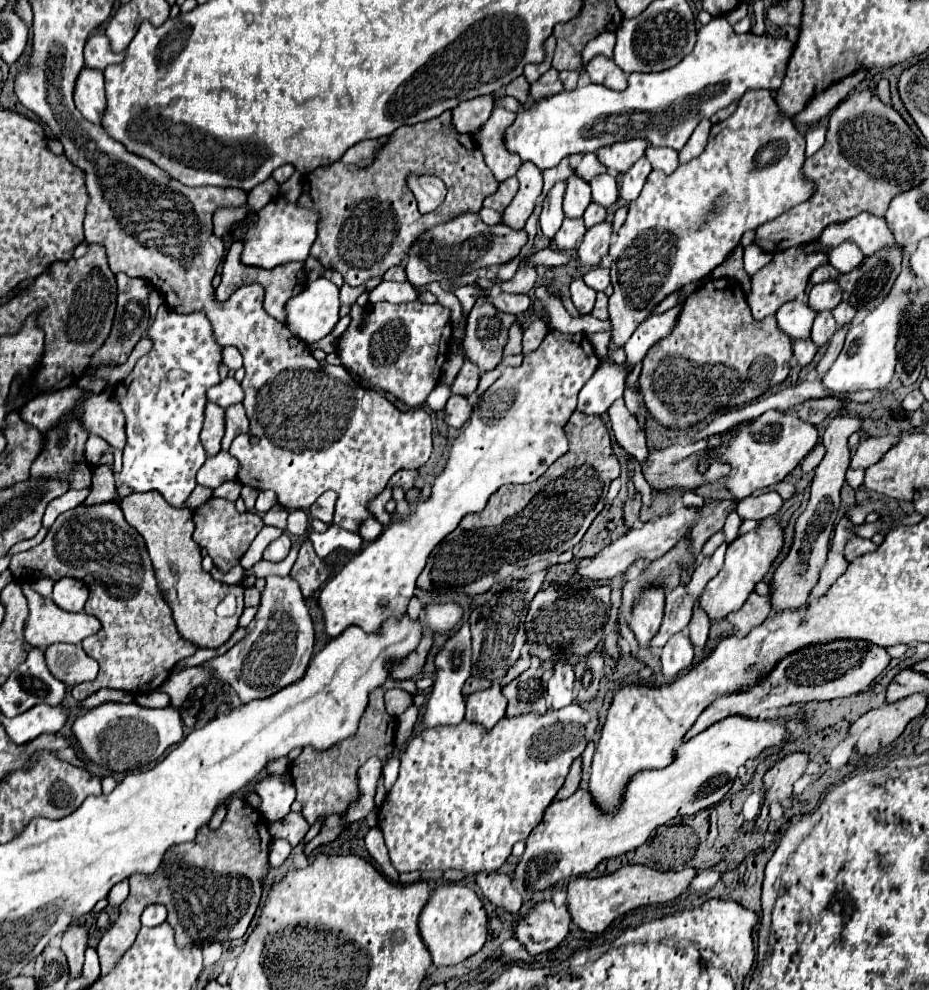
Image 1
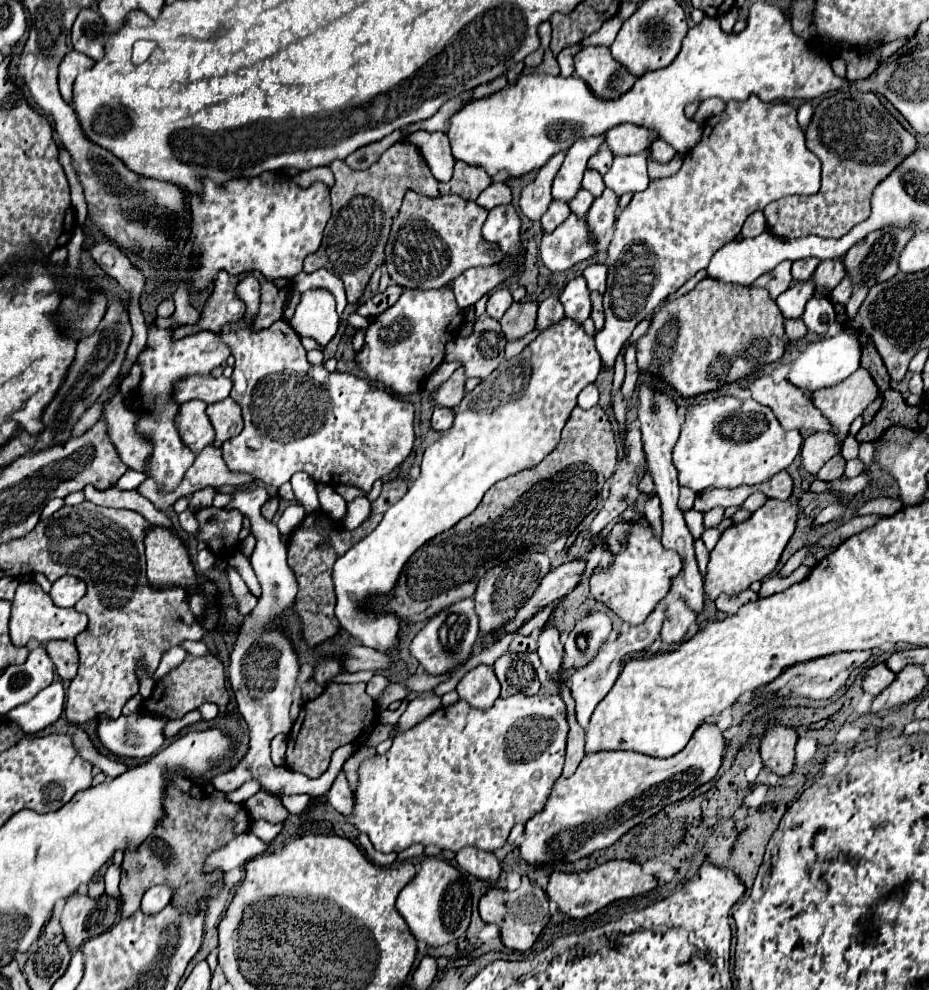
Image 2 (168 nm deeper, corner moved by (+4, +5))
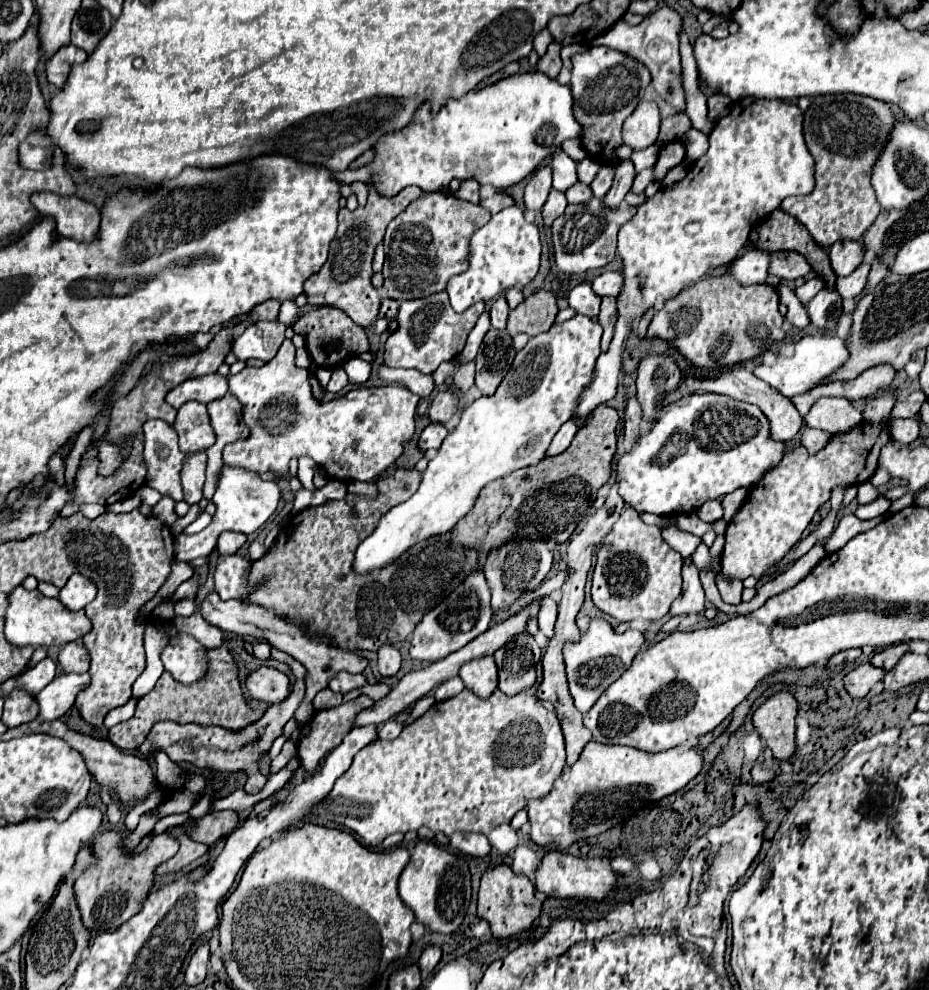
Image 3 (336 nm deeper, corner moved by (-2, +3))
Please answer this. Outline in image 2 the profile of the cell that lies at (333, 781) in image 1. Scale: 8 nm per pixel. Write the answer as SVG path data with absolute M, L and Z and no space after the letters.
M330 684L322 696L304 702L288 736L286 766L290 770L302 772L308 778L318 778L328 770L332 752L360 736L362 728L376 718L374 700L364 688L366 684Z

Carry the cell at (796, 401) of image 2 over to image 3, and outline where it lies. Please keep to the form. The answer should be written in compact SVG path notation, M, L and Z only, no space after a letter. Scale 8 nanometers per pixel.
M736 366L734 370L730 370L730 372L726 372L726 374L722 374L722 376L718 376L718 378L686 378L684 380L684 384L676 390L676 392L672 392L672 394L668 394L668 396L662 396L660 400L658 400L658 404L668 404L668 402L676 402L682 394L686 394L686 392L716 392L716 394L726 394L726 396L730 396L730 398L734 398L734 400L742 400L742 402L750 402L750 404L756 404L756 406L760 406L760 410L768 416L768 420L770 420L770 426L772 426L772 438L776 438L776 440L784 440L784 442L788 442L788 440L792 440L798 432L800 432L800 428L804 426L804 418L798 414L798 410L796 410L796 406L790 402L790 398L786 398L784 394L780 394L778 390L774 390L772 386L768 386L764 380L760 380L754 372L750 372L750 370L746 370L744 366Z

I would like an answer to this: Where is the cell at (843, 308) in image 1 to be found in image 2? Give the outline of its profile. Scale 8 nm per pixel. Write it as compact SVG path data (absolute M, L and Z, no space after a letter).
M844 276L842 282L834 288L834 292L832 292L832 300L838 302L838 304L846 304L846 302L850 300L850 296L852 296L852 284L850 284L850 278Z

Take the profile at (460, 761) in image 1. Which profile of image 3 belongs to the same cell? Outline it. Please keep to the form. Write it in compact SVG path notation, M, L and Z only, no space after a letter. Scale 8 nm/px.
M462 690L456 698L434 704L422 718L406 726L396 740L378 740L362 748L348 772L336 782L332 794L314 812L322 820L354 830L368 846L378 846L386 836L396 832L418 832L422 826L434 834L444 832L446 836L454 832L488 836L492 828L510 824L516 812L526 810L530 800L548 796L564 766L564 734L552 702L544 702L532 692L506 696L496 690L492 698L482 700L470 690Z

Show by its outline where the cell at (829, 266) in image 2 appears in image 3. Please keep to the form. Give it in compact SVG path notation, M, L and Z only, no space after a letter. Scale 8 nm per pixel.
M836 242L830 248L830 262L838 276L850 276L862 262L864 250L860 250L860 242Z

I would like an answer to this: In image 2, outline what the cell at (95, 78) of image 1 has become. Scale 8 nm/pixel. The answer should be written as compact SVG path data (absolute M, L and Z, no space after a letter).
M70 50L60 68L58 68L58 88L60 88L60 94L66 102L70 102L70 96L72 96L72 84L74 84L74 78L88 70L90 64L94 64L94 60L90 60L86 54L82 52L76 52L76 50Z

